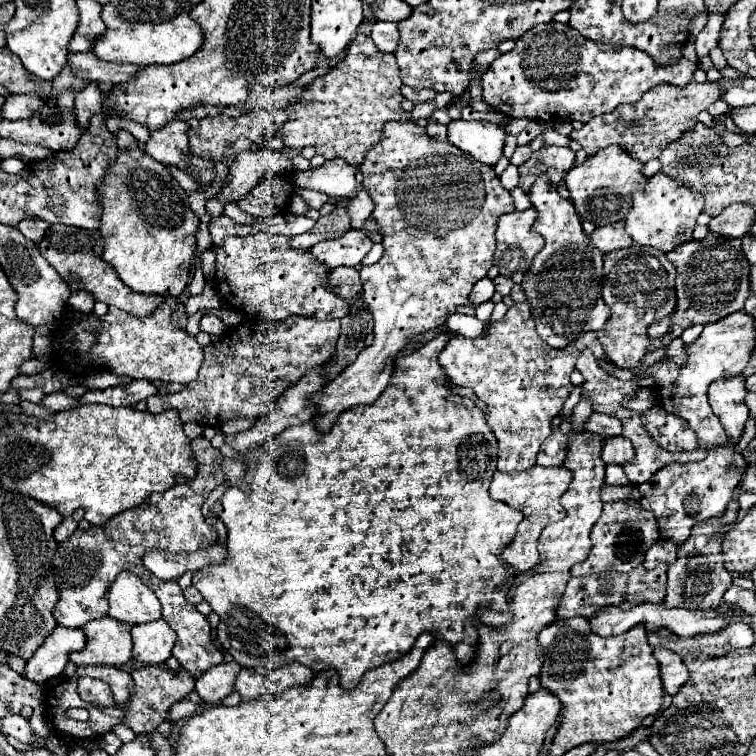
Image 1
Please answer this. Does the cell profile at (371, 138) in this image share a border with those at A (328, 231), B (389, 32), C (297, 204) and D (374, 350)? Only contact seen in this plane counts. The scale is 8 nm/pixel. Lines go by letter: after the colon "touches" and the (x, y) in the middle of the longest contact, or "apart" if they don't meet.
A: apart
B: touches (377, 47)
C: apart
D: touches (380, 137)

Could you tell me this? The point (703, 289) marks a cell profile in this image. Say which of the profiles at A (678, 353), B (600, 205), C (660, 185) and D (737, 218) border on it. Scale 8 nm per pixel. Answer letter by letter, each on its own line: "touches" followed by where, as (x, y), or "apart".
A: touches (672, 340)
B: apart
C: touches (679, 245)
D: touches (723, 235)

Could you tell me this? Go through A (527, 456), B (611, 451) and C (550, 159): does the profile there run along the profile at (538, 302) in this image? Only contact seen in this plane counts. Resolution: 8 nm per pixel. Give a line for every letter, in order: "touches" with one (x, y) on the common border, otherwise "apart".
A: touches (540, 335)
B: apart
C: touches (547, 180)

